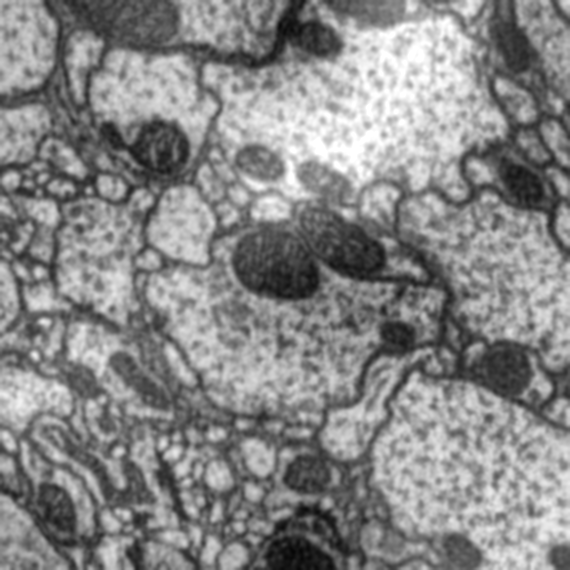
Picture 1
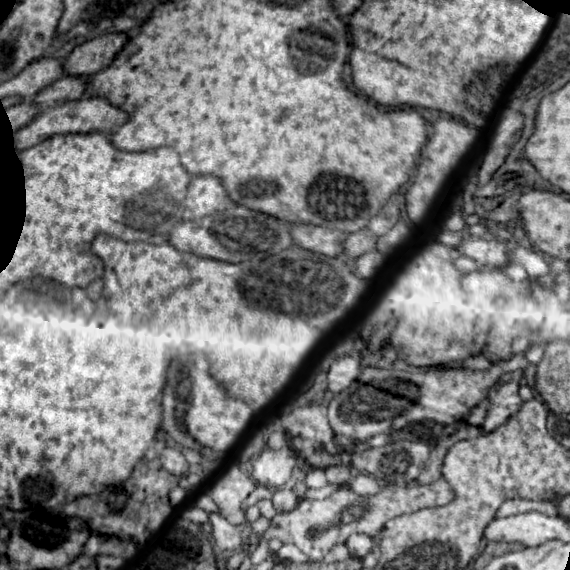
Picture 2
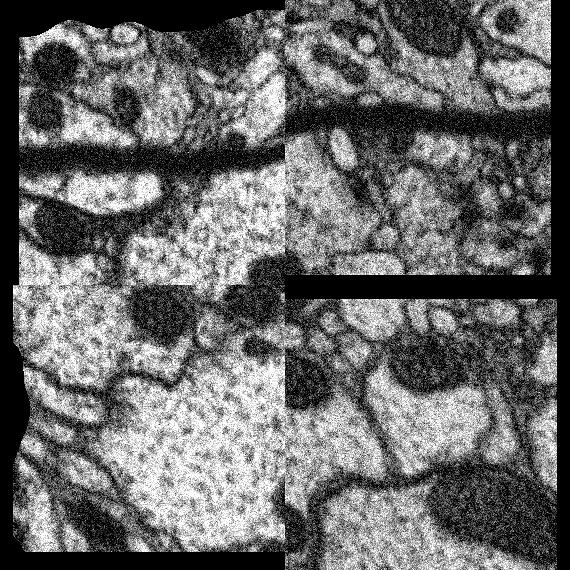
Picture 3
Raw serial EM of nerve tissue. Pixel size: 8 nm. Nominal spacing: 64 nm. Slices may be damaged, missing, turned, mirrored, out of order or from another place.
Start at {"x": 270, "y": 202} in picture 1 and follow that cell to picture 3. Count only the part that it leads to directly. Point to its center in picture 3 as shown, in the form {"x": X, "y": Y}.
{"x": 288, "y": 334}

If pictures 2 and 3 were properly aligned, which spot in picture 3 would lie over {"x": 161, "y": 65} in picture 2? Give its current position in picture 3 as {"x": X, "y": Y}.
{"x": 156, "y": 468}

